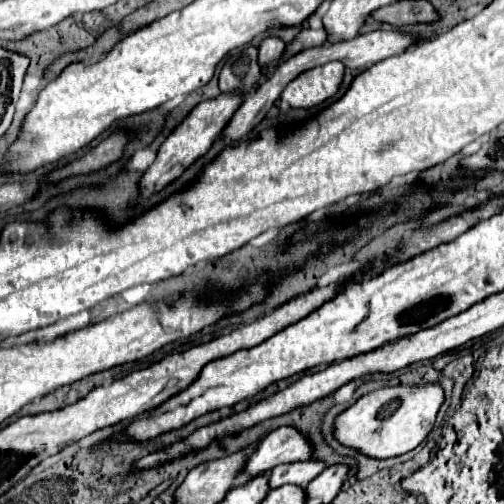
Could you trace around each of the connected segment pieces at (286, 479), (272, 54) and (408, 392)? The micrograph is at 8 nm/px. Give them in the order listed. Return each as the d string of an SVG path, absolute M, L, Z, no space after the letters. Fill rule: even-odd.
M307 459L307 461L297 461L297 463L285 463L279 465L271 471L271 479L269 479L269 487L281 487L285 483L291 485L307 485L309 481L313 481L323 469L327 467L325 461L319 459Z
M267 35L259 45L259 65L269 67L269 75L275 71L279 57L283 55L285 43L277 35Z
M437 381L421 385L389 385L363 395L355 405L335 419L335 437L361 453L387 459L413 451L433 429L437 411L445 401L443 389Z

